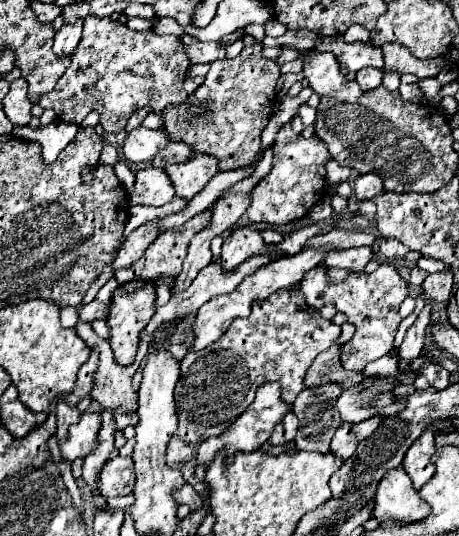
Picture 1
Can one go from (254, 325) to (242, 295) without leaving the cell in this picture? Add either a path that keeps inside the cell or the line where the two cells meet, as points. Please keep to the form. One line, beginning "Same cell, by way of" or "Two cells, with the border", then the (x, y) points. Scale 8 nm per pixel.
Two cells, with the border (218, 341), (228, 330), (232, 321), (235, 321), (237, 318), (250, 316), (252, 305), (256, 301), (263, 301), (272, 293), (283, 290)

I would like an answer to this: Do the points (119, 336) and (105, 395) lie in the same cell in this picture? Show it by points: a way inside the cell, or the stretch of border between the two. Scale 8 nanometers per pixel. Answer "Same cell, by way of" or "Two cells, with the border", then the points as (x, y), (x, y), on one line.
Two cells, with the border (109, 340), (114, 354), (114, 359), (121, 366), (131, 365), (135, 361), (135, 357), (138, 352), (139, 342)

